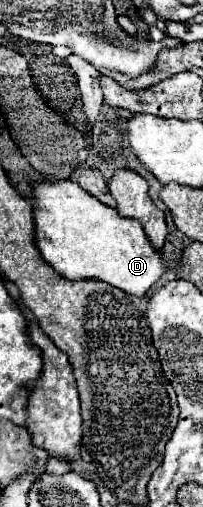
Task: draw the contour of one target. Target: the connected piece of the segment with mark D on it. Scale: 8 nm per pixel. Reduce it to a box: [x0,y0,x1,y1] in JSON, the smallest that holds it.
[33,180,171,296]

